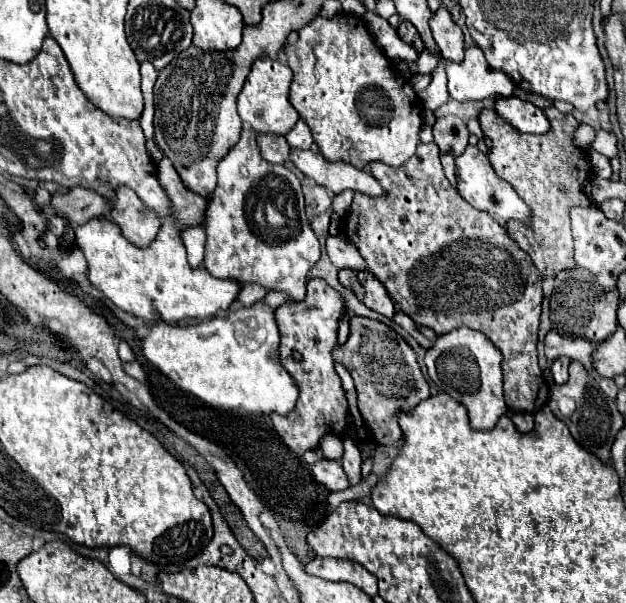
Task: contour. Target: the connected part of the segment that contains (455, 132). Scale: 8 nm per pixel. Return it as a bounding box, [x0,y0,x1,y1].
[433,116,469,156]

